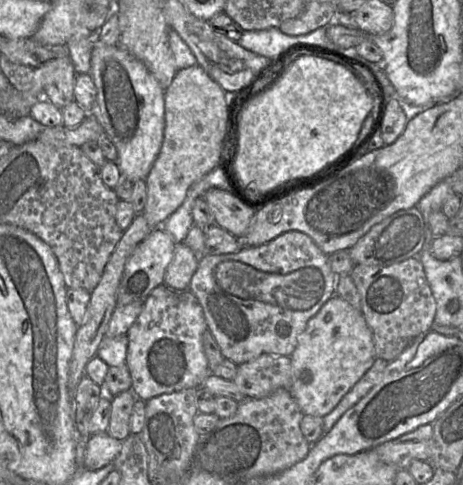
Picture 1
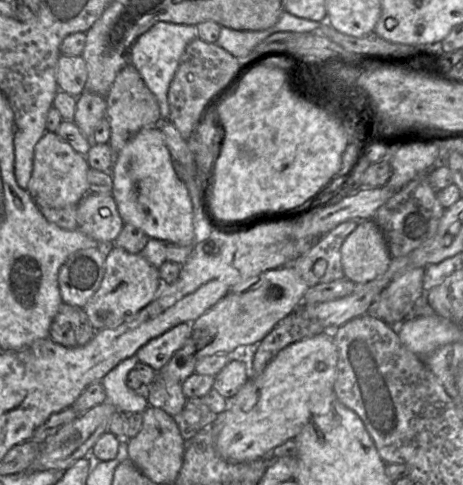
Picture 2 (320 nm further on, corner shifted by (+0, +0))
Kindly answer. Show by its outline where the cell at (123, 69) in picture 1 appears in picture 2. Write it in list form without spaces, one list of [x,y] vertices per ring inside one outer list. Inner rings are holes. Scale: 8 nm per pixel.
[[[159,126],[144,128],[135,134],[115,156],[110,174],[112,196],[124,224],[134,225],[149,238],[165,243],[195,244],[192,199],[174,170]]]

